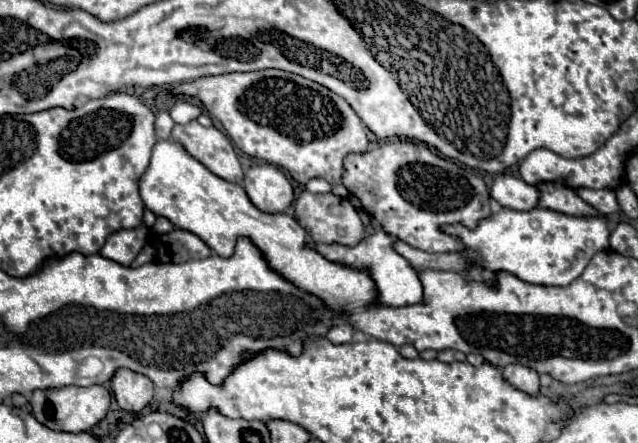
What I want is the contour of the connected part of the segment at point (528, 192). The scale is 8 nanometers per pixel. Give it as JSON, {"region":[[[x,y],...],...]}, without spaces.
{"region":[[[500,175],[494,179],[494,185],[490,187],[492,199],[496,199],[502,207],[514,209],[514,211],[530,211],[538,207],[540,191],[538,187],[512,177],[512,175]]]}

